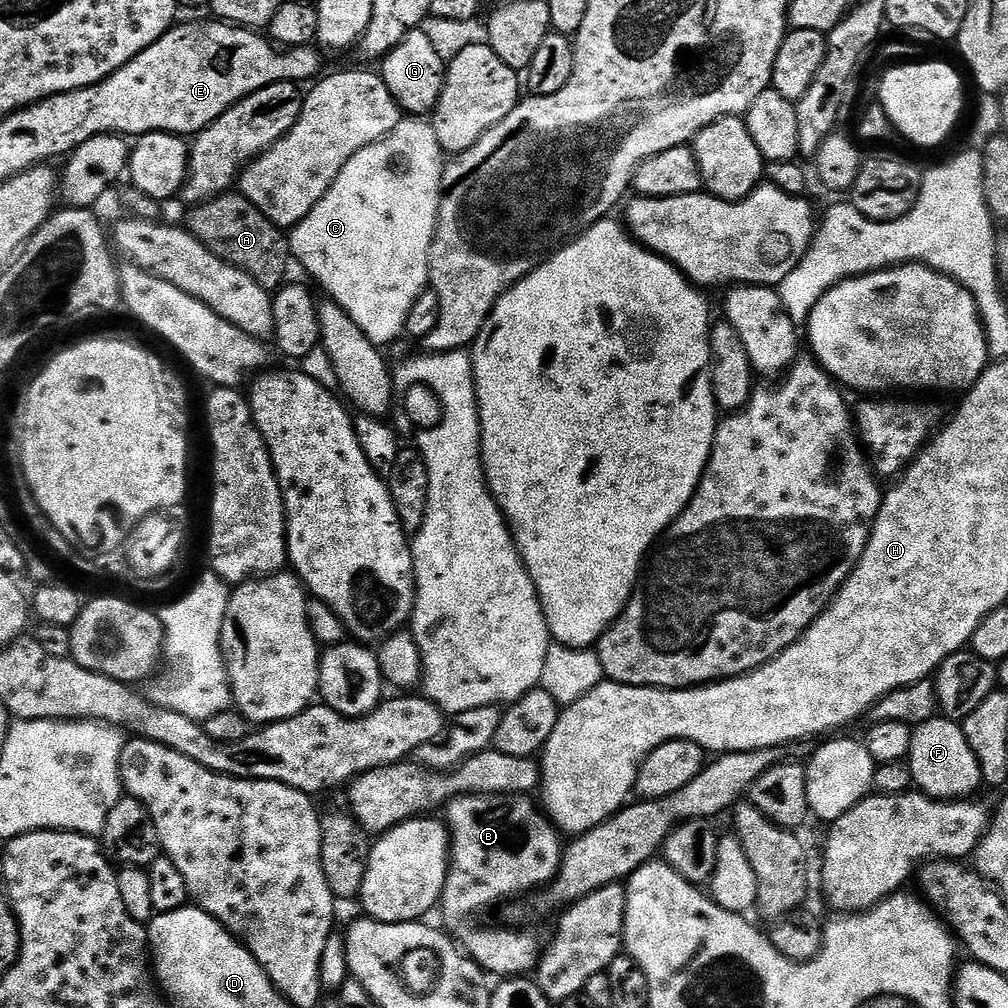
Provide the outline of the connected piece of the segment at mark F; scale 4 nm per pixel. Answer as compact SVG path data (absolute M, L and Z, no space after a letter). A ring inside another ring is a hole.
M933 718L915 725L912 734L912 751L910 753L910 763L912 766L912 783L919 791L923 792L926 796L931 796L933 800L962 800L965 798L972 798L977 795L976 791L982 788L982 770L978 766L978 758L974 758L974 750L970 750L970 742L966 742L966 734L963 727L957 721L946 720L943 718Z

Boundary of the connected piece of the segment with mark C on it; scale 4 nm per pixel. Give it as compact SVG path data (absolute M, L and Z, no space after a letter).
M401 118L398 126L389 136L358 150L358 154L354 154L354 158L350 158L350 162L346 162L346 166L342 166L342 174L338 174L338 178L334 178L330 190L326 190L326 194L320 199L318 206L314 206L314 210L310 210L310 214L306 218L302 218L302 222L298 222L287 237L295 263L297 260L320 283L320 288L324 291L323 295L327 299L333 300L338 306L342 306L342 310L346 310L346 314L350 314L350 318L354 318L354 322L358 322L358 326L362 326L362 334L366 334L366 338L370 338L370 342L374 342L378 346L392 344L399 336L405 335L404 327L406 318L410 314L410 306L414 306L414 302L429 287L428 275L430 274L432 243L438 226L440 197L444 194L445 163L446 153L438 142L438 134L432 123L424 118Z

